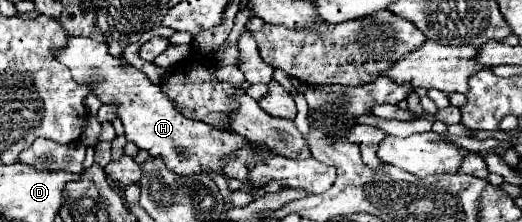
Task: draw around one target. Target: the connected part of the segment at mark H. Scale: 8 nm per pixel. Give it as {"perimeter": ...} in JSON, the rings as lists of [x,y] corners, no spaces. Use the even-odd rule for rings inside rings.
{"perimeter":[[[70,37],[66,47],[58,53],[58,61],[62,61],[80,83],[96,83],[94,93],[102,103],[118,105],[118,117],[124,125],[126,139],[136,143],[140,149],[146,149],[150,155],[160,155],[166,161],[168,169],[174,169],[180,175],[204,173],[204,169],[212,169],[220,173],[220,157],[238,151],[238,147],[246,145],[242,135],[232,131],[218,131],[208,123],[190,121],[180,111],[174,109],[172,101],[162,93],[160,85],[152,83],[144,73],[134,67],[122,69],[122,59],[114,59],[108,53],[106,43],[98,43],[86,37]],[[92,69],[98,69],[98,75]],[[176,147],[182,149],[186,159],[178,159]]]}

